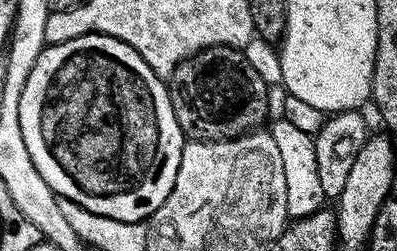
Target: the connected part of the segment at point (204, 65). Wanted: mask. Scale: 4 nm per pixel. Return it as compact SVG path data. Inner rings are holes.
M217 44L191 56L168 78L170 101L183 137L191 140L231 140L261 129L270 112L271 89L256 74L245 51Z

